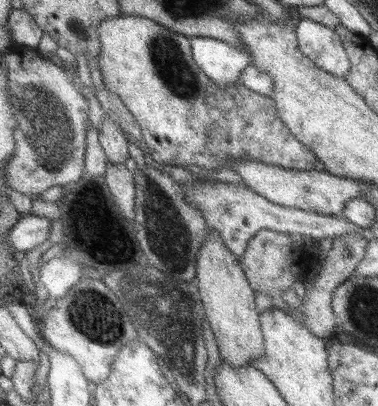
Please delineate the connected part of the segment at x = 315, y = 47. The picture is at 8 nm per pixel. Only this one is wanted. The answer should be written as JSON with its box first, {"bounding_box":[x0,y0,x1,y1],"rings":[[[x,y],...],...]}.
{"bounding_box":[296,19,352,78],"rings":[[[299,19],[296,23],[301,52],[323,70],[339,78],[347,77],[352,61],[337,29],[311,19]]]}

